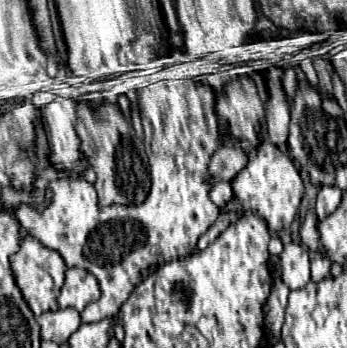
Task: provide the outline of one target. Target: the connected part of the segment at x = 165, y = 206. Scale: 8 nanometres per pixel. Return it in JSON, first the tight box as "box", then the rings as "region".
{"box":[16,80,228,322],"region":[[[162,80],[156,84],[150,84],[142,90],[138,90],[138,108],[140,108],[140,118],[144,126],[144,146],[146,154],[150,160],[150,176],[152,176],[152,186],[150,194],[142,204],[112,204],[112,206],[100,206],[96,198],[96,190],[92,184],[88,184],[82,178],[62,178],[62,180],[52,180],[48,184],[52,198],[50,204],[42,210],[36,212],[28,204],[16,206],[16,216],[20,224],[38,238],[44,246],[56,250],[68,266],[78,266],[88,272],[92,272],[98,282],[102,296],[98,302],[92,302],[84,308],[82,312],[82,322],[98,322],[106,316],[112,316],[114,312],[120,312],[120,306],[128,300],[130,292],[142,282],[142,272],[148,268],[158,266],[158,258],[162,260],[172,260],[178,258],[178,248],[182,252],[182,258],[194,254],[198,250],[198,240],[202,234],[208,232],[208,228],[216,222],[220,208],[210,200],[210,190],[214,184],[210,182],[208,174],[208,164],[210,158],[218,148],[224,146],[228,138],[228,124],[214,112],[214,100],[216,92],[198,80]]]}

